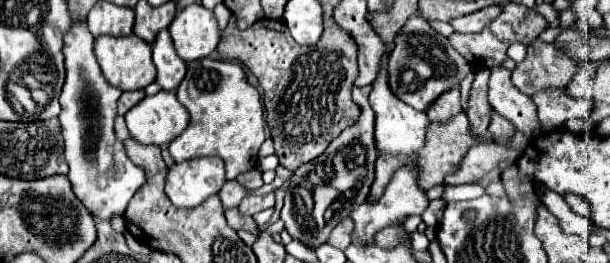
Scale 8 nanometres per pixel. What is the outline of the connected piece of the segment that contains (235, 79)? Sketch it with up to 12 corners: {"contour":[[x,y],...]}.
{"contour":[[191,63],[177,99],[191,113],[175,163],[217,155],[229,181],[265,141],[259,91],[241,65]]}

